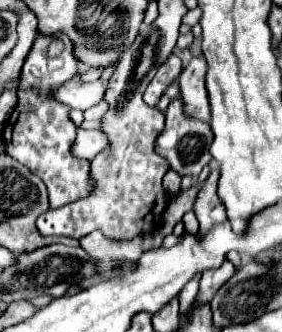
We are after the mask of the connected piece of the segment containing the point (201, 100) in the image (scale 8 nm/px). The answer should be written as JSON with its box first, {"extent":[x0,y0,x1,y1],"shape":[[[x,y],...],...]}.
{"extent":[179,58,211,122],"shape":[[[193,58],[181,72],[179,84],[181,84],[181,94],[185,102],[185,114],[209,122],[211,110],[207,106],[207,90],[203,86],[203,74],[207,72],[205,68],[205,58]]]}

